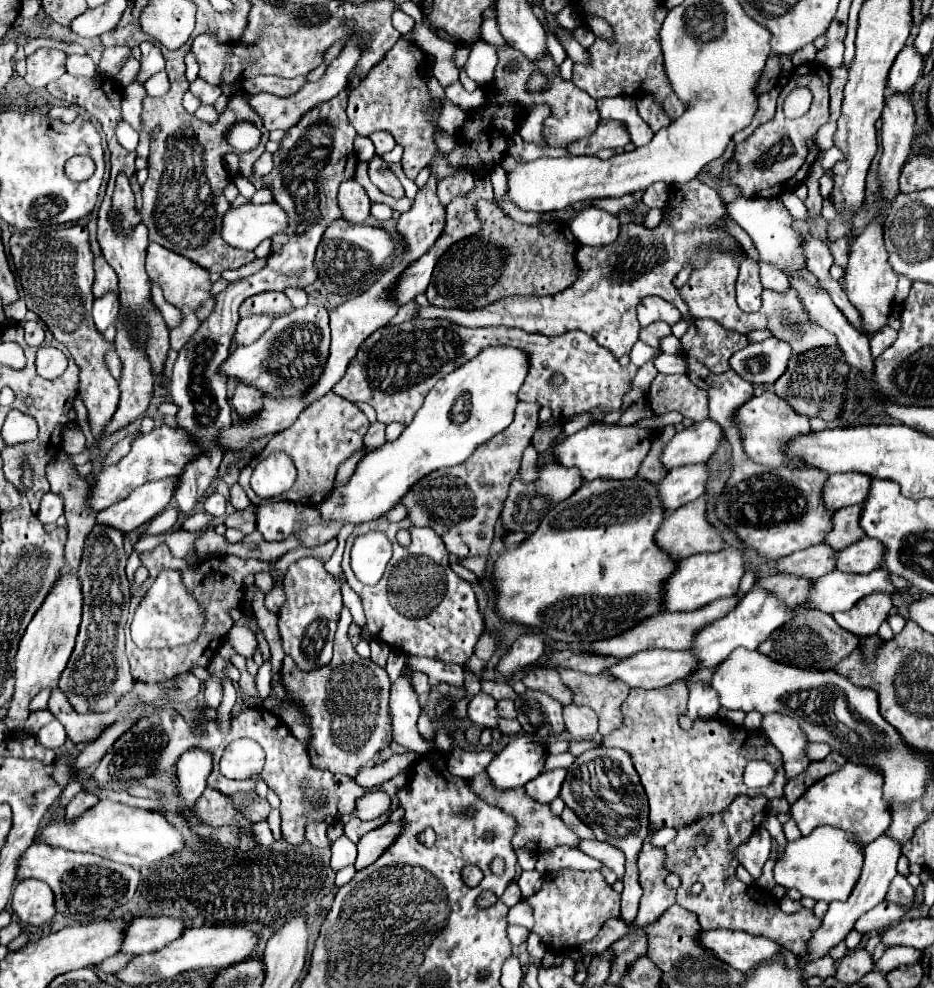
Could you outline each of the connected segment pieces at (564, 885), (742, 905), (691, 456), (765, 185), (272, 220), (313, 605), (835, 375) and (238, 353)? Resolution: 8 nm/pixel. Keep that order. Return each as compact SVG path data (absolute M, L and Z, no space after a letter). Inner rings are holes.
M561 870L547 874L543 878L543 888L529 896L529 906L533 908L535 928L547 950L567 950L589 942L609 918L619 918L621 906L615 890L605 882L601 872L581 872L581 870Z
M739 796L737 800L733 800L733 806L729 806L725 812L705 816L693 826L683 826L677 838L665 846L667 850L665 866L681 878L681 886L677 890L677 904L687 910L693 910L703 930L709 928L743 930L753 936L769 938L789 948L793 954L803 956L807 950L807 940L821 926L815 914L807 908L801 908L795 914L785 914L775 898L771 898L771 912L769 912L769 898L735 878L735 868L739 866L739 862L735 860L733 850L751 838L751 834L761 826L765 814L767 814L765 796L757 798ZM699 834L707 838L705 844L697 842ZM695 882L701 882L705 886L701 894L691 894L691 886Z
M713 420L695 422L689 428L677 432L661 452L661 464L671 470L677 466L703 464L717 450L723 428Z
M809 62L803 66L797 66L789 82L781 88L779 100L777 100L777 114L771 122L759 126L747 140L741 144L735 144L733 160L737 162L737 172L723 170L723 178L733 184L739 190L741 198L773 198L781 196L785 190L795 188L799 182L803 182L805 174L809 172L811 164L819 156L819 148L815 144L817 128L823 126L829 120L829 70L823 64ZM795 86L807 86L813 92L813 104L809 112L797 120L787 120L783 116L783 100Z
M277 202L269 204L243 204L239 208L231 208L223 218L221 236L233 248L255 250L263 240L273 238L283 232L287 226L287 214L277 206Z
M301 558L293 562L283 580L287 602L279 612L279 634L283 650L293 658L299 670L317 670L331 662L333 638L343 608L341 584L325 572L323 562L317 558Z
M825 346L817 350L807 350L805 354L791 356L785 374L773 384L773 390L779 398L789 402L793 410L807 418L821 418L827 422L839 420L841 406L845 402L845 384L851 366L845 360L843 350L837 346Z
M307 304L305 308L295 308L289 314L279 316L255 342L237 346L221 364L219 374L253 386L265 396L303 398L315 386L317 378L321 378L325 358L329 358L329 312ZM309 324L313 324L313 330L307 330Z

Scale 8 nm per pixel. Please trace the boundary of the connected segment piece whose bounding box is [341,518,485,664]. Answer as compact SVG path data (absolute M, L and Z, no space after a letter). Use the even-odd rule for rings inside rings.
M403 518L401 522L391 522L387 528L387 536L393 542L393 558L381 582L375 586L361 584L349 566L349 552L355 536L359 534L347 538L341 566L345 580L363 602L371 634L385 644L401 650L403 654L429 656L449 664L465 664L473 654L475 642L479 640L485 626L483 616L477 608L473 586L449 568L449 552L445 550L441 536L427 526L413 526L409 518ZM399 530L411 532L409 546L401 546L397 542Z

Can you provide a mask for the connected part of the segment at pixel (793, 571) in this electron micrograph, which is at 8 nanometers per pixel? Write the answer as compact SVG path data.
M817 544L807 550L793 552L787 558L779 558L775 562L775 570L785 572L789 576L801 576L801 578L815 580L815 578L835 570L833 550L825 544Z

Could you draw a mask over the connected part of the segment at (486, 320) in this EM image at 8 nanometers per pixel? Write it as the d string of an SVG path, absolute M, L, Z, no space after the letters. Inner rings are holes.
M697 178L685 186L671 186L671 194L669 194L669 204L667 204L667 212L671 214L669 222L663 222L659 228L655 230L647 230L643 224L621 224L621 232L619 238L603 248L579 248L575 254L575 262L579 268L577 274L577 282L573 282L571 288L563 290L561 294L555 296L509 296L501 302L493 302L481 310L457 310L457 308L421 308L417 318L447 318L453 320L455 324L461 326L469 326L469 328L477 328L477 326L509 326L509 328L521 328L525 332L539 332L543 336L559 336L565 334L569 330L583 330L585 334L593 336L601 346L605 346L607 350L611 350L615 354L615 358L621 358L625 354L631 352L633 344L637 342L637 334L639 334L640 324L637 318L637 304L641 302L641 298L645 296L659 296L667 302L671 302L675 308L679 308L679 312L683 314L683 318L687 320L687 306L685 302L679 298L677 288L673 286L673 278L675 274L689 264L691 268L701 266L703 262L707 262L709 250L713 248L723 248L733 252L737 248L737 240L733 236L729 236L727 232L719 230L715 226L717 220L727 216L725 204L719 200L717 190L703 186Z

